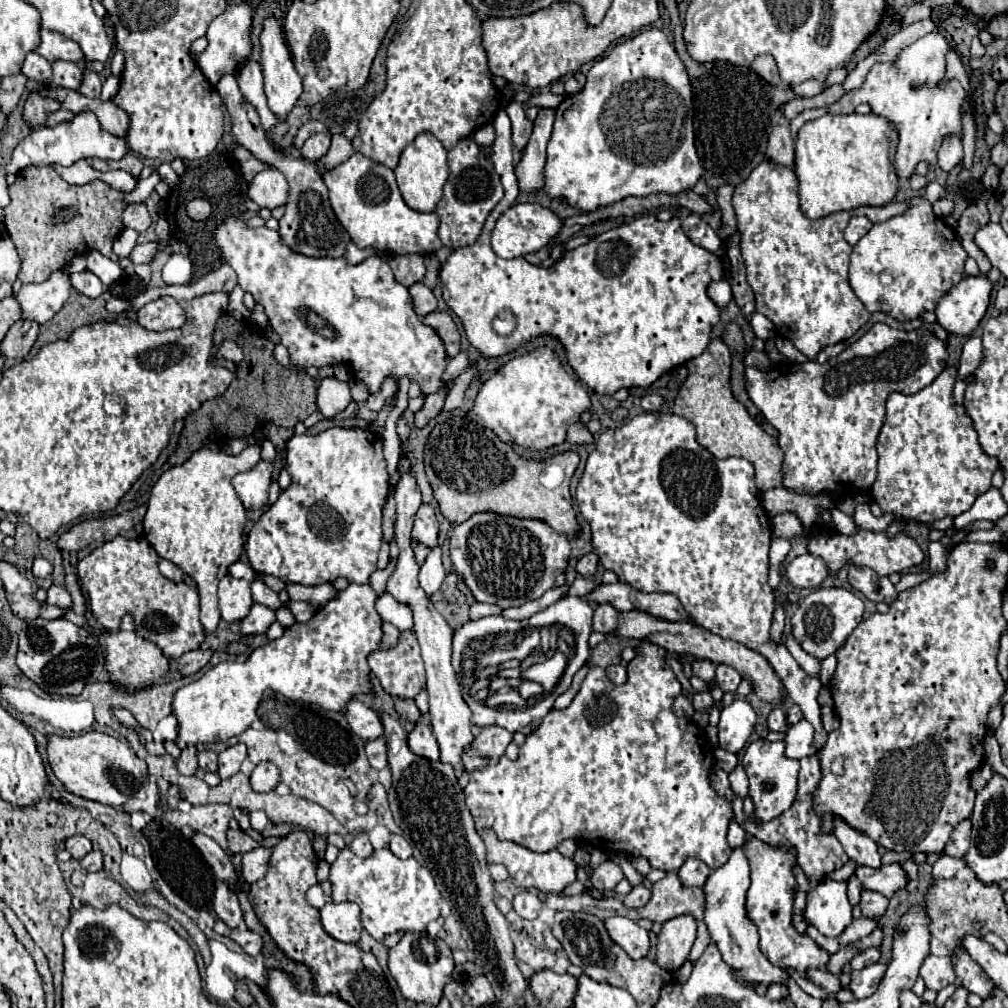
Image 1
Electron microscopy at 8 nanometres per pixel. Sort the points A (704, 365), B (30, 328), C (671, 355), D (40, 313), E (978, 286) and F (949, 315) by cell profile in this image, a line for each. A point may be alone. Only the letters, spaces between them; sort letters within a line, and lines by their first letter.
A
B
C
D
E F

